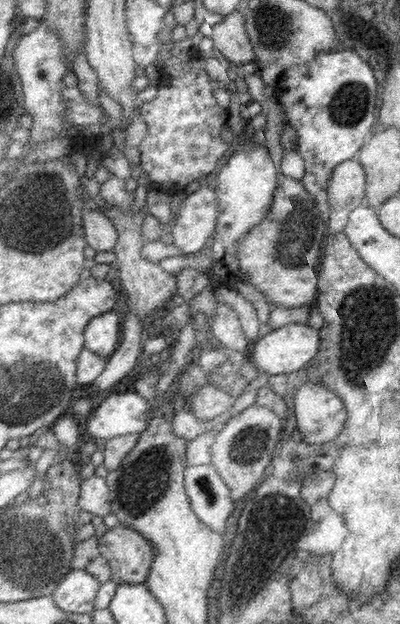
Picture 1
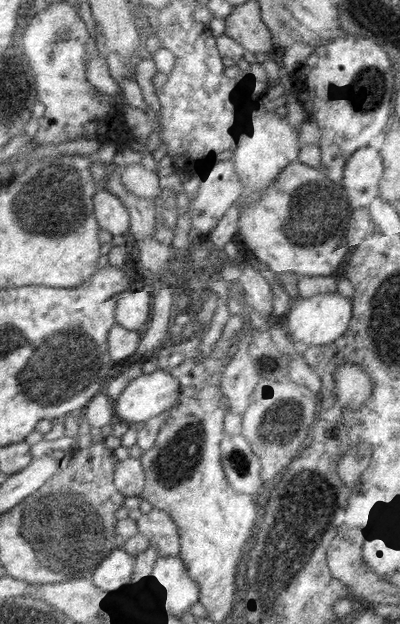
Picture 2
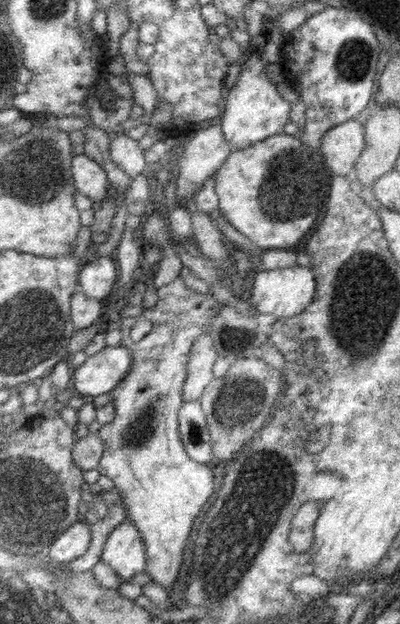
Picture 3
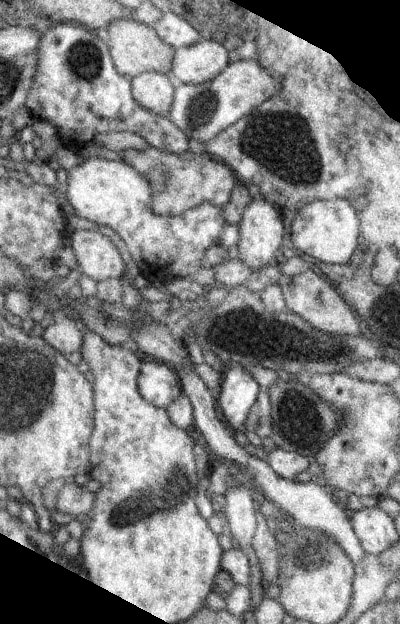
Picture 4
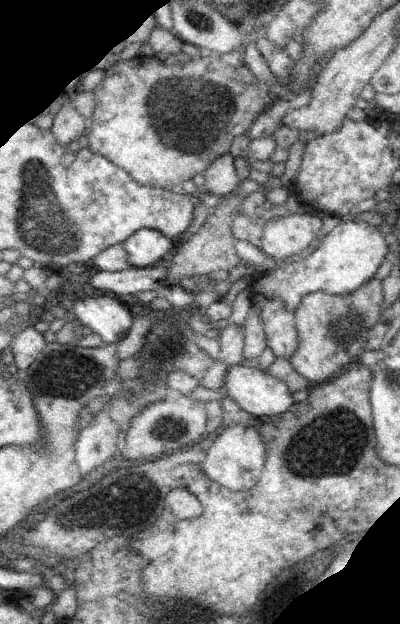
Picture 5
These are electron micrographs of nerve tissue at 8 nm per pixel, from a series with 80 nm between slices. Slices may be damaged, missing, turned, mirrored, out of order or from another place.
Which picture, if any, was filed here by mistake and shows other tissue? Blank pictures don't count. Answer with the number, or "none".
none

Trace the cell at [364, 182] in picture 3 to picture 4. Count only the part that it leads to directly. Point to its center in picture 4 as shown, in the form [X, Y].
[135, 47]

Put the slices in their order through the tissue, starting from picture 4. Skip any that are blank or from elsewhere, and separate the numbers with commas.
4, 5, 1, 2, 3

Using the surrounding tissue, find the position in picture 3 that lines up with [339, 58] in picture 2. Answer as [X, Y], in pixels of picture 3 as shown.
[324, 31]

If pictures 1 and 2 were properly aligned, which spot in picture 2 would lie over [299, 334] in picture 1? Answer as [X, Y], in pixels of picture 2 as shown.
[331, 307]

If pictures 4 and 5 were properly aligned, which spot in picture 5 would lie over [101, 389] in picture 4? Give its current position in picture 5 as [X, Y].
[160, 194]

